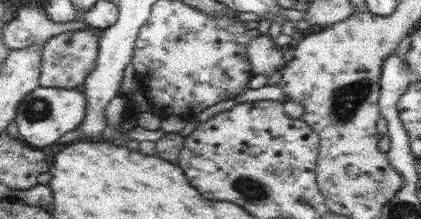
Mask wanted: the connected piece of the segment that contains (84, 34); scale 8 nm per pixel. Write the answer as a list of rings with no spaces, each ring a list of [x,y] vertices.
[[[93,28],[67,31],[48,39],[41,50],[40,86],[71,89],[83,84],[96,66],[99,40]]]

